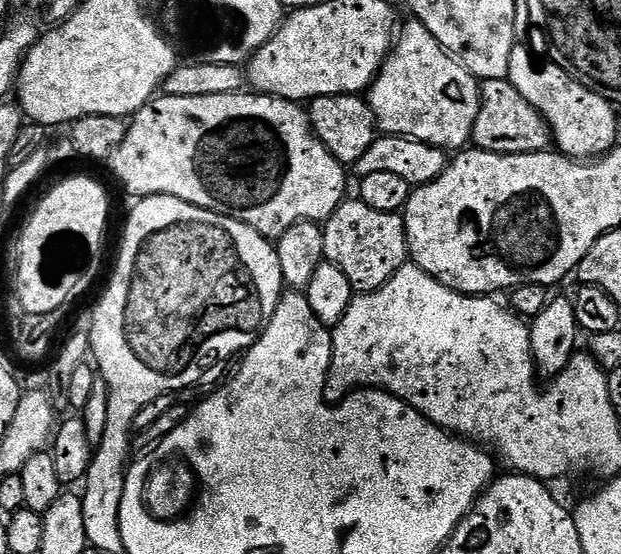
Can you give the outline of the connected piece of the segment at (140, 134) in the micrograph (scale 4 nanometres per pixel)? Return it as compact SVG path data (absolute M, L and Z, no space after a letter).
M241 92L239 94L223 94L222 96L170 96L164 94L147 102L145 106L131 115L128 122L126 140L114 152L110 159L110 167L116 173L116 178L133 194L133 199L139 200L165 194L175 196L178 200L186 200L186 204L194 204L198 208L213 210L219 214L228 214L234 220L254 228L263 238L275 240L299 222L318 222L323 223L340 207L341 202L345 201L348 190L348 174L345 163L337 160L335 156L318 140L318 136L312 131L312 125L308 119L307 109L299 102L288 102L285 98L274 98L271 94L261 94L259 92Z

